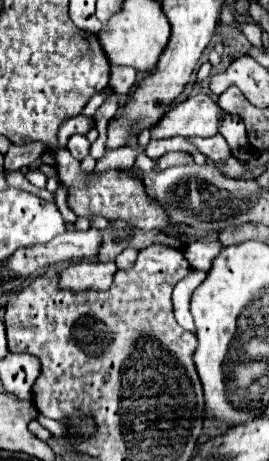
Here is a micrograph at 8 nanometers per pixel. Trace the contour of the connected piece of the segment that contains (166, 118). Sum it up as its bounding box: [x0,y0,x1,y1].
[151,94,225,138]

